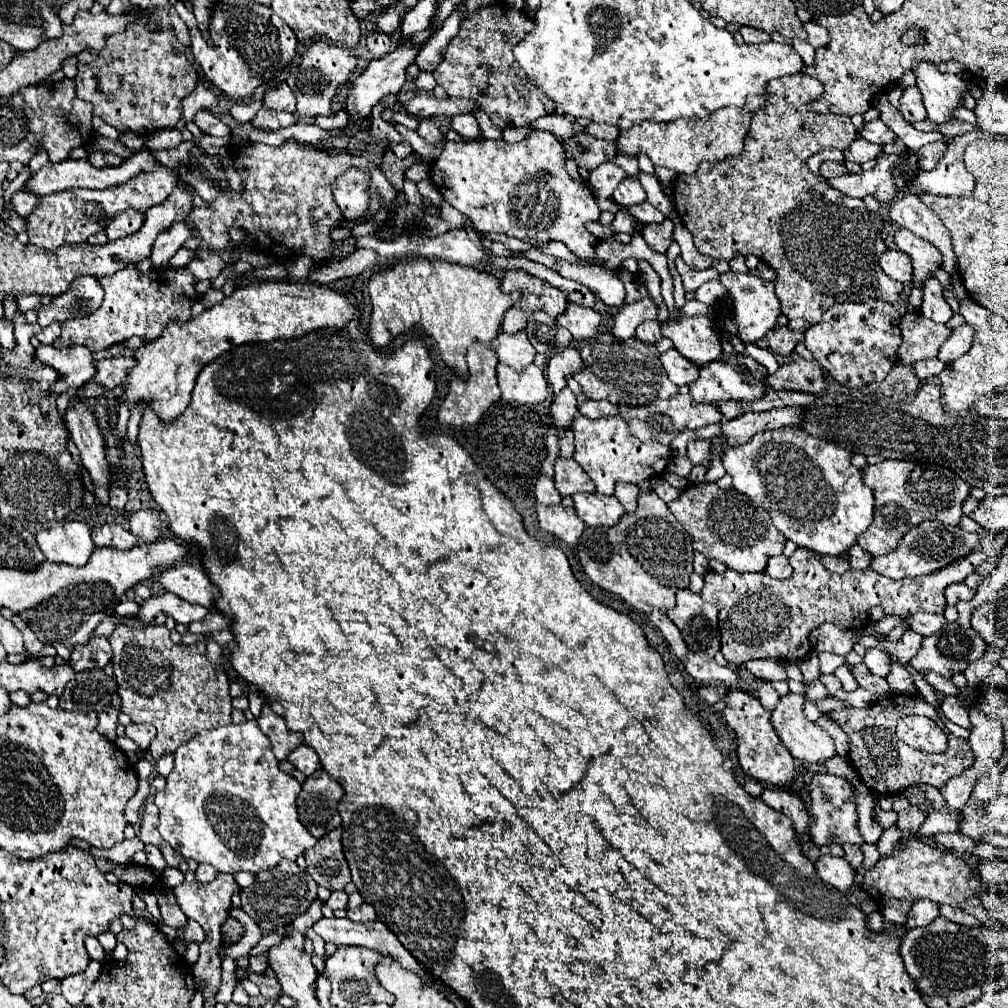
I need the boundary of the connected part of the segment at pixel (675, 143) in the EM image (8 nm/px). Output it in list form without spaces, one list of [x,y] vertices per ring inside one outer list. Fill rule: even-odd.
[[[751,94],[743,108],[729,106],[717,110],[707,118],[707,122],[699,122],[699,118],[677,118],[675,122],[641,122],[631,126],[629,130],[621,130],[617,148],[621,154],[639,156],[645,152],[655,166],[665,166],[675,170],[677,174],[693,174],[701,162],[715,162],[727,156],[737,156],[743,150],[743,138],[749,132],[751,114],[765,104],[767,94]]]

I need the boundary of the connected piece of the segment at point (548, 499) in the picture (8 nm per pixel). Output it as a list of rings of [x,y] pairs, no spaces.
[[[541,476],[535,484],[535,496],[537,496],[537,502],[541,504],[561,504],[561,496],[559,492],[555,492],[553,488],[553,478],[551,476]]]

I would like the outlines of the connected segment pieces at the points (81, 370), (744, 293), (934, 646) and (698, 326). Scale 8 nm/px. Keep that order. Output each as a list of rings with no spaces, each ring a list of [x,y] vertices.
[[[39,346],[37,356],[45,366],[51,366],[57,370],[59,380],[51,388],[53,394],[63,394],[69,388],[79,388],[87,380],[93,378],[95,366],[93,366],[93,356],[87,348],[83,346],[73,346],[73,348],[53,348],[53,346]]]
[[[737,272],[721,274],[721,282],[727,288],[727,292],[733,296],[733,314],[739,326],[741,342],[751,344],[755,340],[761,340],[769,330],[777,326],[777,318],[781,314],[781,302],[775,294],[773,282],[753,276],[753,274],[737,274]]]
[[[951,622],[951,624],[945,624],[941,632],[931,634],[929,638],[923,640],[923,648],[911,660],[911,666],[915,670],[933,670],[945,678],[951,678],[953,674],[963,672],[971,662],[979,660],[985,650],[987,650],[987,642],[983,642],[983,638],[979,638],[979,634],[975,634],[971,626],[961,626],[959,622]]]
[[[681,312],[679,322],[669,320],[661,324],[661,334],[667,336],[679,354],[683,354],[695,366],[705,366],[707,362],[715,362],[721,358],[721,342],[719,334],[713,328],[711,318],[707,316],[693,316],[687,318]]]

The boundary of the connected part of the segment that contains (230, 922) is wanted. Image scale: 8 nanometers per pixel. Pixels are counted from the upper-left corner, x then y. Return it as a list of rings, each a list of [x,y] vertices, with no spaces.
[[[227,918],[221,930],[223,930],[223,934],[225,934],[225,936],[229,936],[229,938],[231,938],[231,942],[239,940],[239,936],[243,934],[243,926],[241,926],[237,920],[233,920],[233,918]]]

